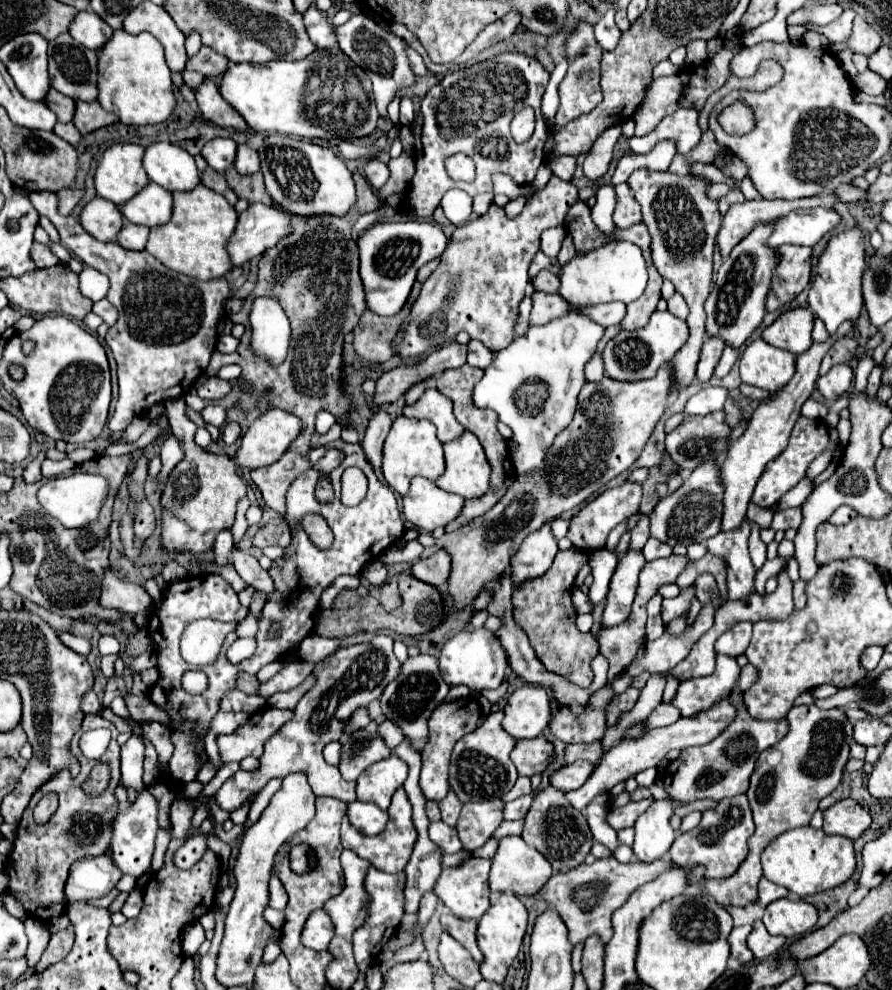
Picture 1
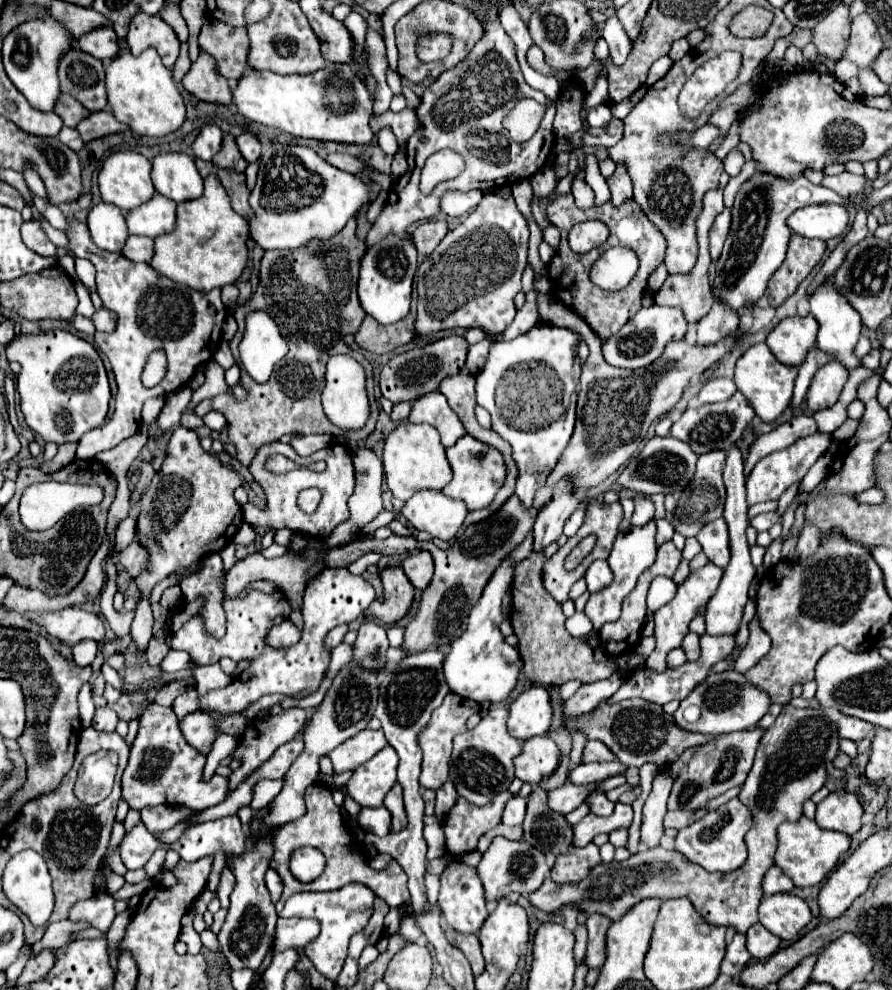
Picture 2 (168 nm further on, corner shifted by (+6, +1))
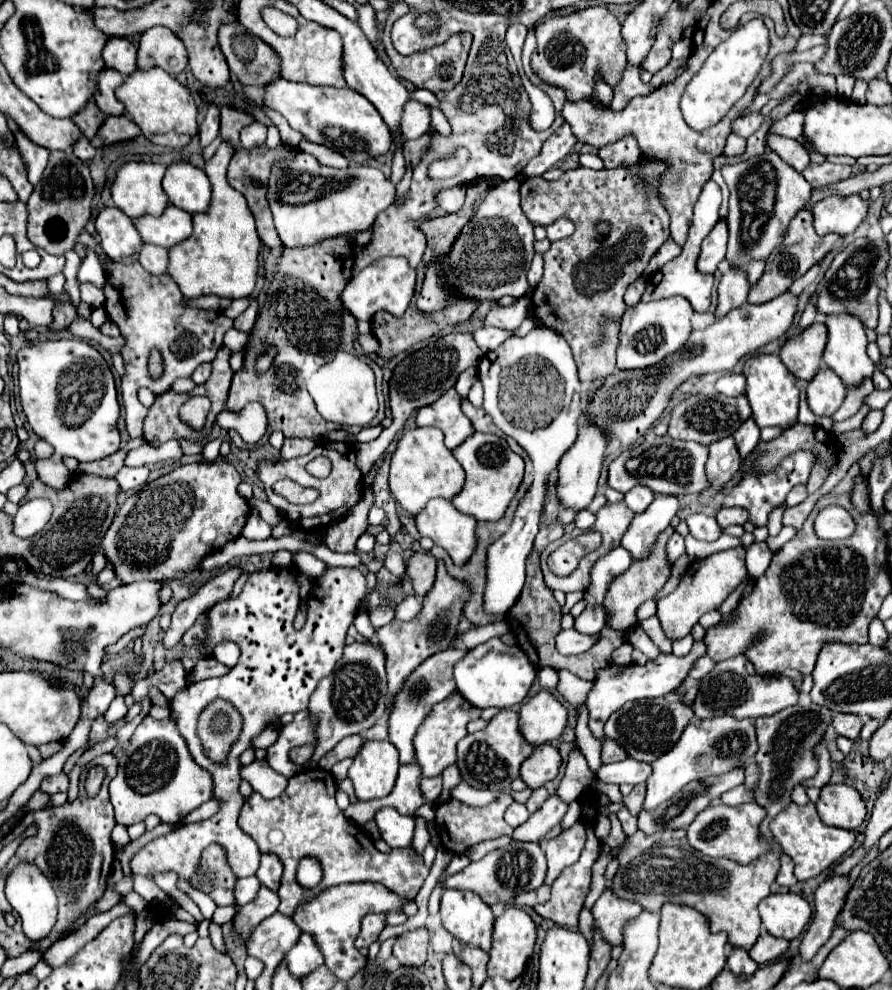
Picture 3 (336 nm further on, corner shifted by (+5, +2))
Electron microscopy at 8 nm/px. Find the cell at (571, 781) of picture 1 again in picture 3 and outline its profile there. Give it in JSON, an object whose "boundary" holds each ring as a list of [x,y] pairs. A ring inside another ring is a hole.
{"boundary":[[[627,758],[623,762],[613,762],[605,764],[599,768],[595,774],[601,782],[611,782],[611,784],[643,784],[651,776],[651,766],[641,764],[639,760]]]}

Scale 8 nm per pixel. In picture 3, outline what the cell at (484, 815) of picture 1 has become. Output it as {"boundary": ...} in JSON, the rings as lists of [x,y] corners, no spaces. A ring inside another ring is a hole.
{"boundary":[[[499,794],[491,804],[481,806],[481,808],[463,804],[463,802],[453,800],[453,798],[447,802],[441,802],[435,810],[435,824],[437,824],[441,844],[453,854],[463,854],[463,852],[467,852],[467,848],[471,848],[473,844],[479,844],[483,840],[511,836],[513,828],[509,828],[503,820],[503,814],[511,802],[513,802],[513,798],[509,794]]]}

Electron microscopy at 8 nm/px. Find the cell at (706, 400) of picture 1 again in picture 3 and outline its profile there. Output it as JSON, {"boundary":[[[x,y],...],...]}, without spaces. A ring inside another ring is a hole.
{"boundary":[[[729,372],[725,376],[721,376],[715,384],[717,392],[725,394],[725,396],[741,396],[745,394],[745,386],[747,386],[747,380],[743,374],[735,374],[735,372]]]}

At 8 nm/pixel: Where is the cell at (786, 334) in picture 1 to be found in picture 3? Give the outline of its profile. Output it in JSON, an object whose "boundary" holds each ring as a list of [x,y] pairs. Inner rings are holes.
{"boundary":[[[815,322],[793,340],[787,340],[785,346],[781,348],[779,358],[793,376],[809,382],[821,368],[825,344],[827,344],[827,326]]]}

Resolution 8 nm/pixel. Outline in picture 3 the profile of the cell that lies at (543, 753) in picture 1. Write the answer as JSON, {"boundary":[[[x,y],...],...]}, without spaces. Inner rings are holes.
{"boundary":[[[553,744],[537,746],[533,756],[529,756],[529,760],[525,760],[525,764],[521,766],[521,780],[531,790],[541,788],[545,782],[557,776],[559,766],[561,766],[561,756]]]}

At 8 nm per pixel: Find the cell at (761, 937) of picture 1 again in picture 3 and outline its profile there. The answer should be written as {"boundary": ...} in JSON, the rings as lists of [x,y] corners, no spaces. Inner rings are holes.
{"boundary":[[[763,934],[763,936],[759,936],[757,944],[749,950],[749,956],[757,964],[767,964],[767,962],[777,960],[787,950],[787,946],[789,946],[787,940],[777,940],[777,938],[769,936],[769,934]]]}

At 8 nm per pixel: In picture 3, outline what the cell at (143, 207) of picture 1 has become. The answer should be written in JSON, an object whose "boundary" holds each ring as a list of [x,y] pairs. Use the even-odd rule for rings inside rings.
{"boundary":[[[169,204],[169,208],[159,218],[141,216],[137,220],[137,230],[143,242],[169,250],[191,236],[193,220],[187,212],[181,212],[181,208],[173,208],[173,204]]]}

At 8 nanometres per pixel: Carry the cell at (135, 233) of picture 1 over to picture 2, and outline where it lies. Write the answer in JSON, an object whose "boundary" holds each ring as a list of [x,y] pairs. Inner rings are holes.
{"boundary":[[[128,235],[122,255],[128,257],[130,261],[150,261],[154,253],[154,241],[144,235]]]}

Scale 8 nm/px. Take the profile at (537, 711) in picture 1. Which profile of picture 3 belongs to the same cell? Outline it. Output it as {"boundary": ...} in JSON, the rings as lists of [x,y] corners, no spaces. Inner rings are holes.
{"boundary":[[[547,690],[529,698],[521,708],[519,728],[533,746],[557,740],[567,724],[567,708]]]}

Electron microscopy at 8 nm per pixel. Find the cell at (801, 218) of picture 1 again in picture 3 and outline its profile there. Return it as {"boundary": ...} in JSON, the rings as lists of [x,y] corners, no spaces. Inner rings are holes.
{"boundary":[[[859,194],[855,196],[829,196],[813,206],[815,228],[817,234],[835,232],[839,236],[847,236],[855,232],[855,228],[867,216],[871,200],[863,200]]]}

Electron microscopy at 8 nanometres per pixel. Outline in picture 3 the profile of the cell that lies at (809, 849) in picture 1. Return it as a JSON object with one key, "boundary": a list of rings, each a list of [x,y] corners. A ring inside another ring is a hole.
{"boundary":[[[791,802],[785,810],[779,812],[777,818],[769,824],[773,838],[781,844],[783,852],[793,858],[795,862],[795,876],[797,880],[809,880],[833,866],[839,858],[843,858],[855,844],[855,834],[845,828],[831,828],[821,822],[815,804],[809,802],[805,806],[797,806]]]}

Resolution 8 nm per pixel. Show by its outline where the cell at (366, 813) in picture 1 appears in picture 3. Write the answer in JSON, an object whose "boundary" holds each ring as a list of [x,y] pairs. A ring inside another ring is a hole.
{"boundary":[[[383,808],[381,812],[377,812],[375,822],[379,826],[383,840],[391,848],[411,846],[413,830],[415,830],[415,818],[413,816],[401,816],[395,808]]]}

